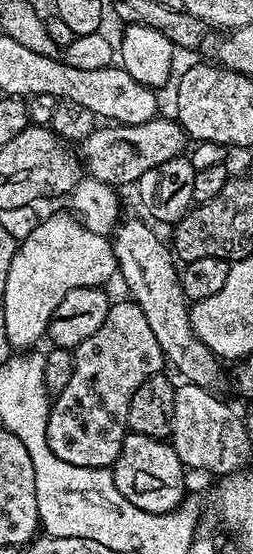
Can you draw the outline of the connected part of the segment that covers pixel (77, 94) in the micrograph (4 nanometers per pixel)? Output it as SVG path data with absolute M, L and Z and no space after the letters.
M29 51L25 56L25 72L29 72L29 97L51 96L53 100L73 101L91 110L98 118L106 121L141 125L157 115L156 91L139 84L125 68L117 64L100 67L97 70L76 69L67 66L61 59Z

